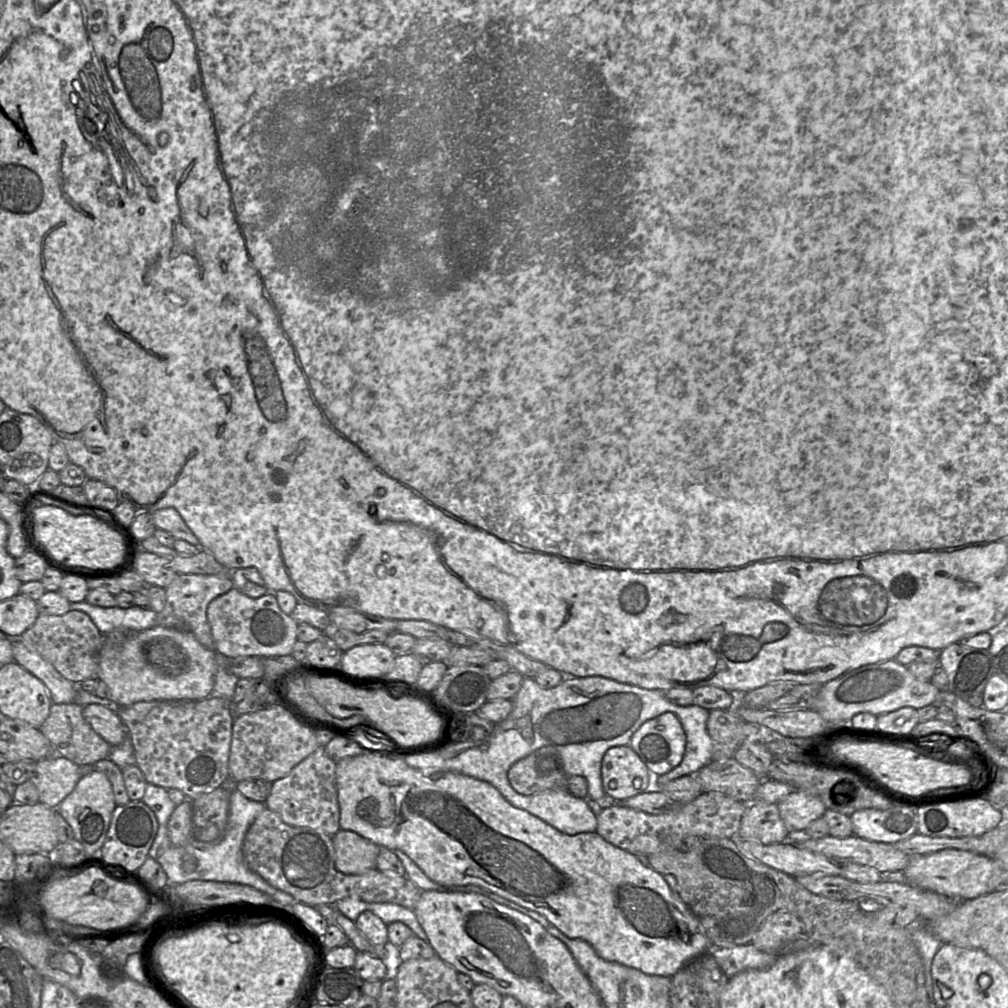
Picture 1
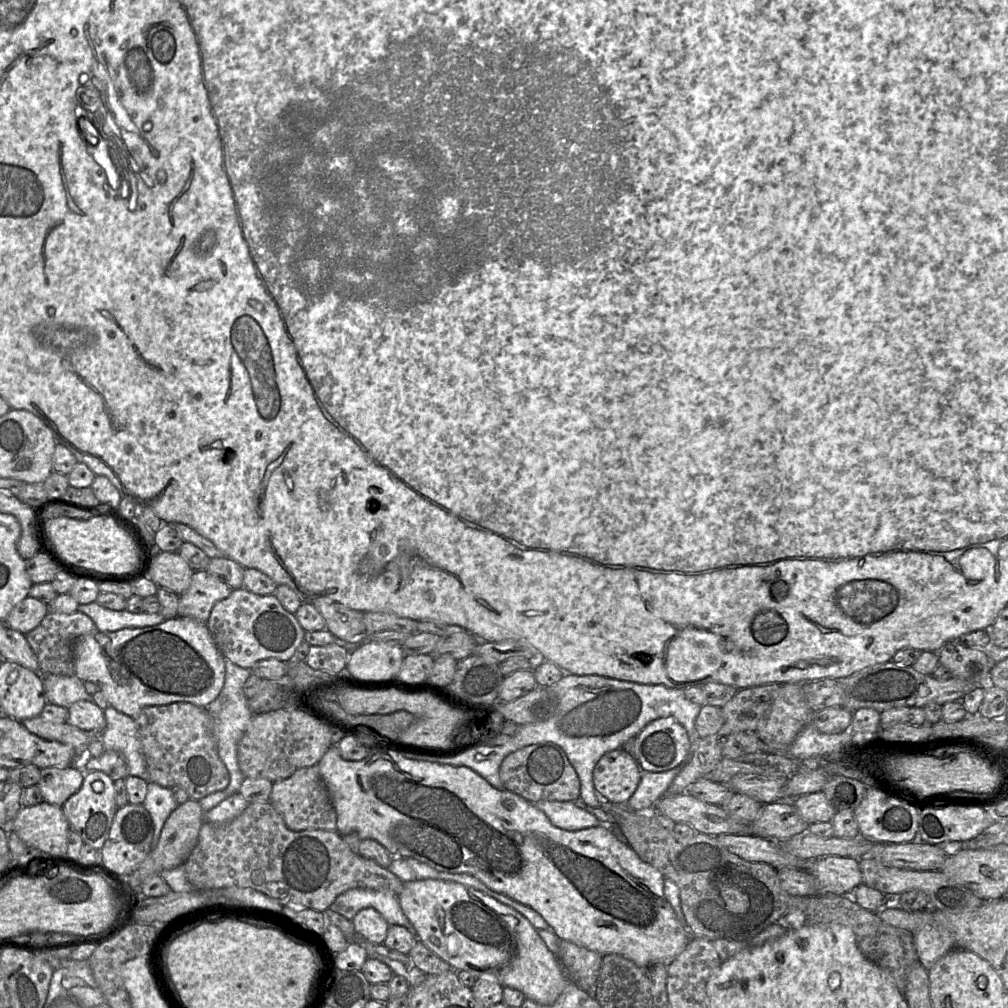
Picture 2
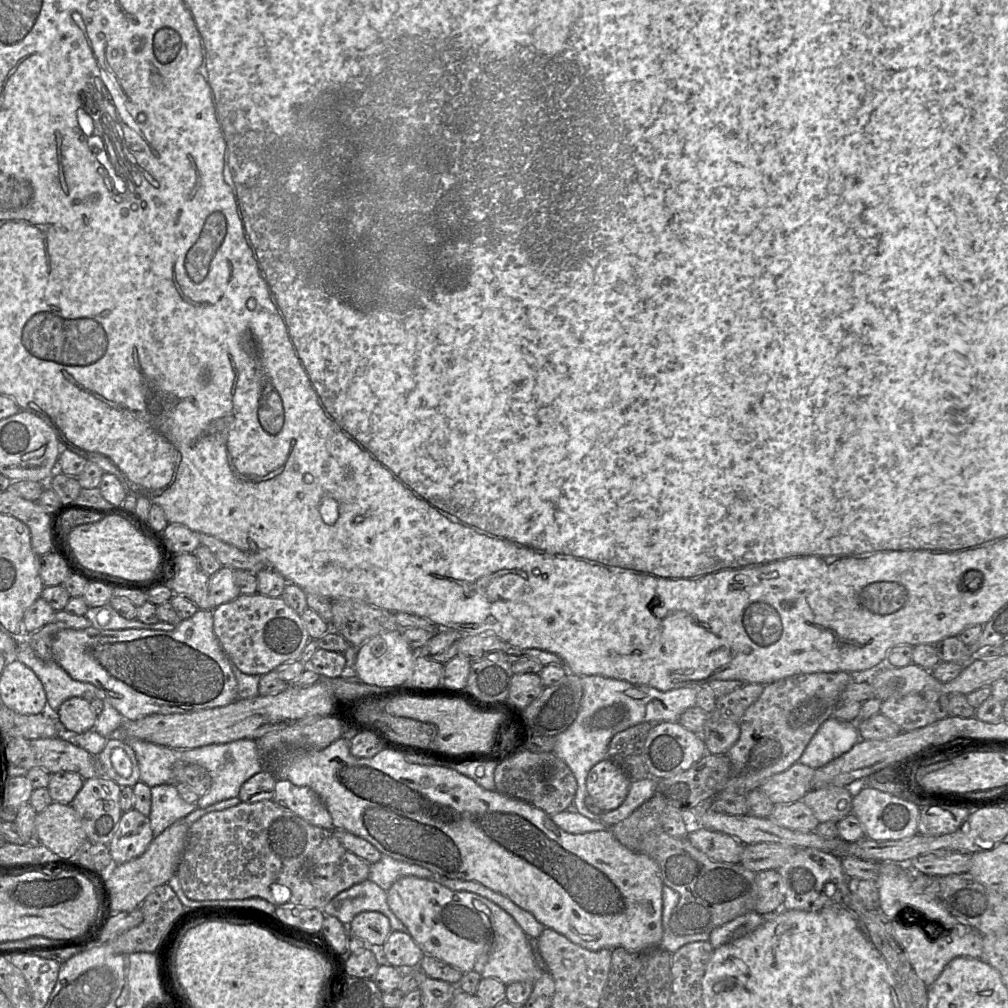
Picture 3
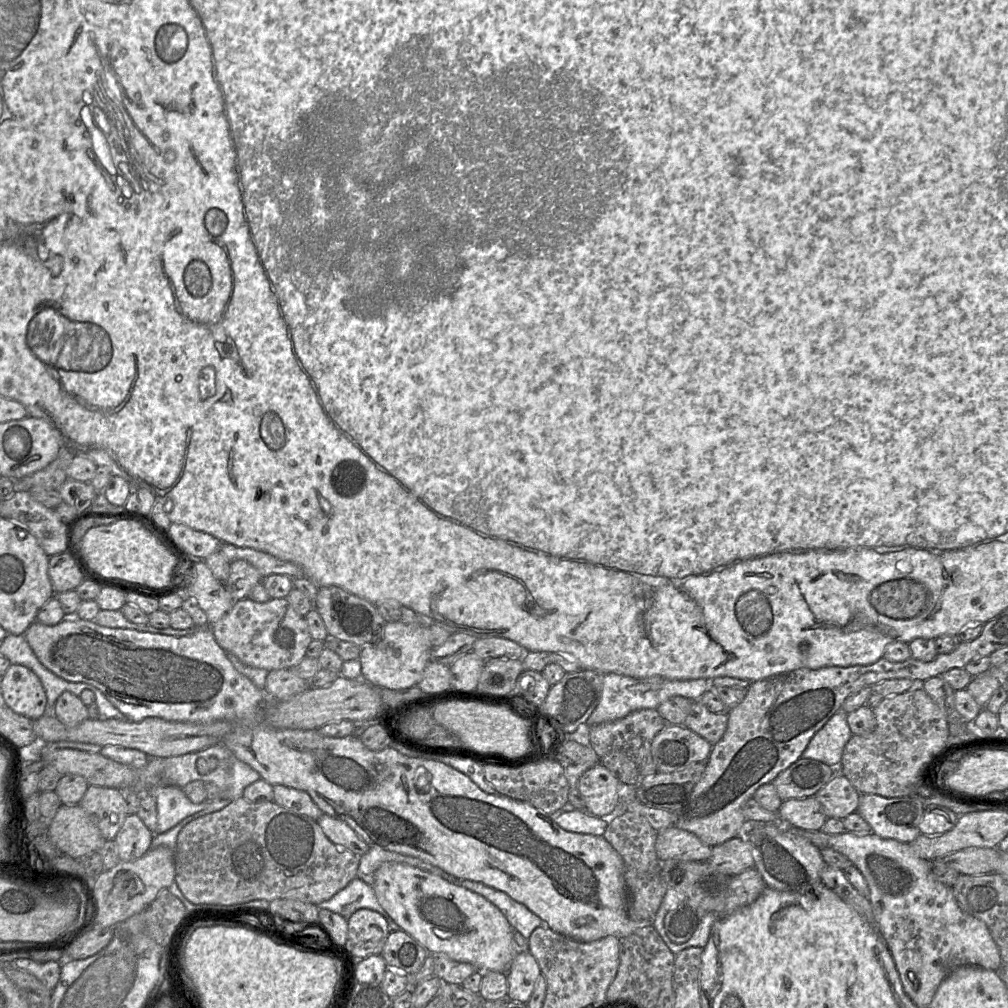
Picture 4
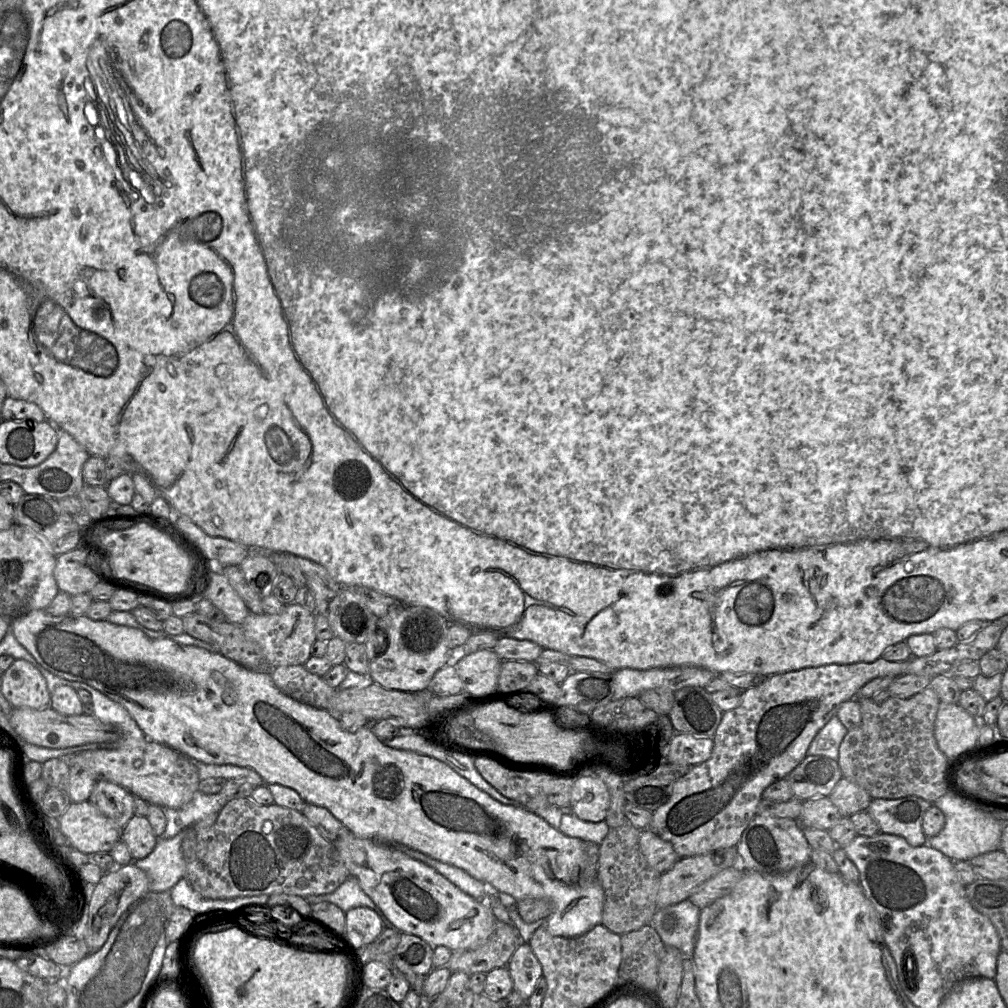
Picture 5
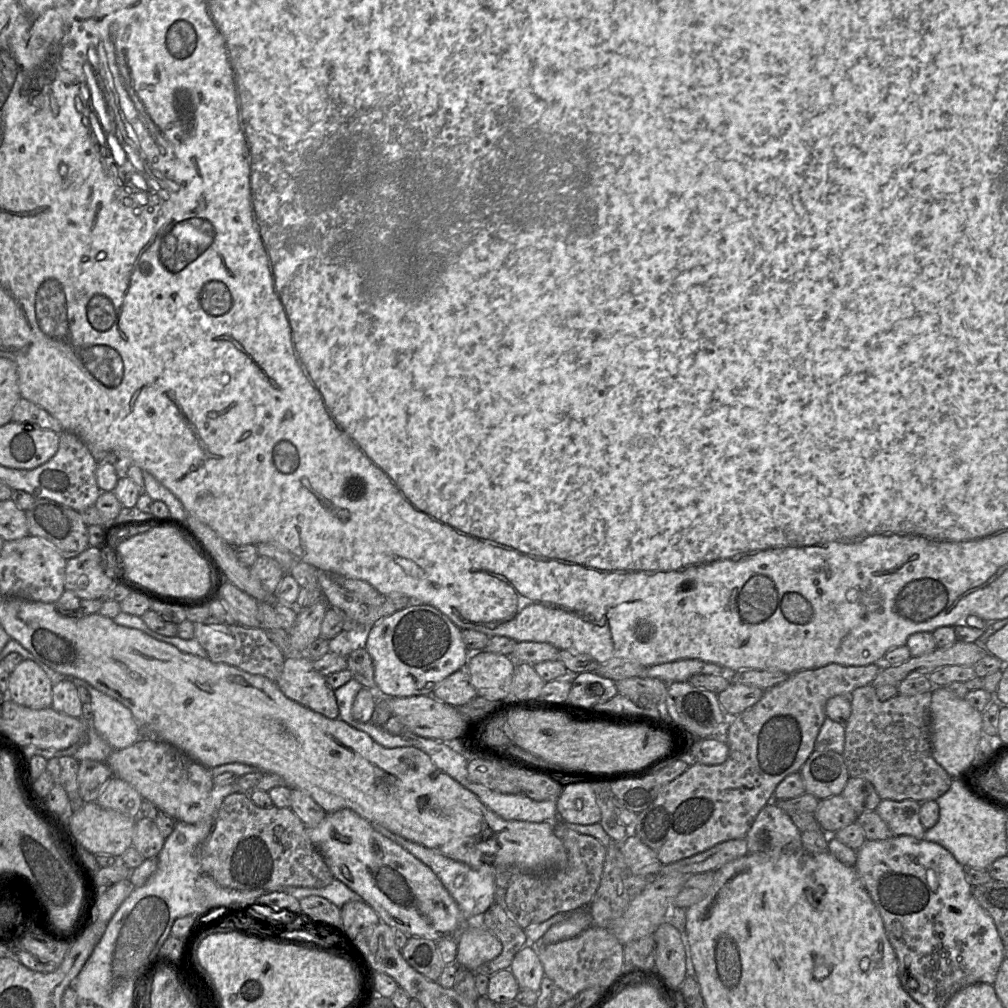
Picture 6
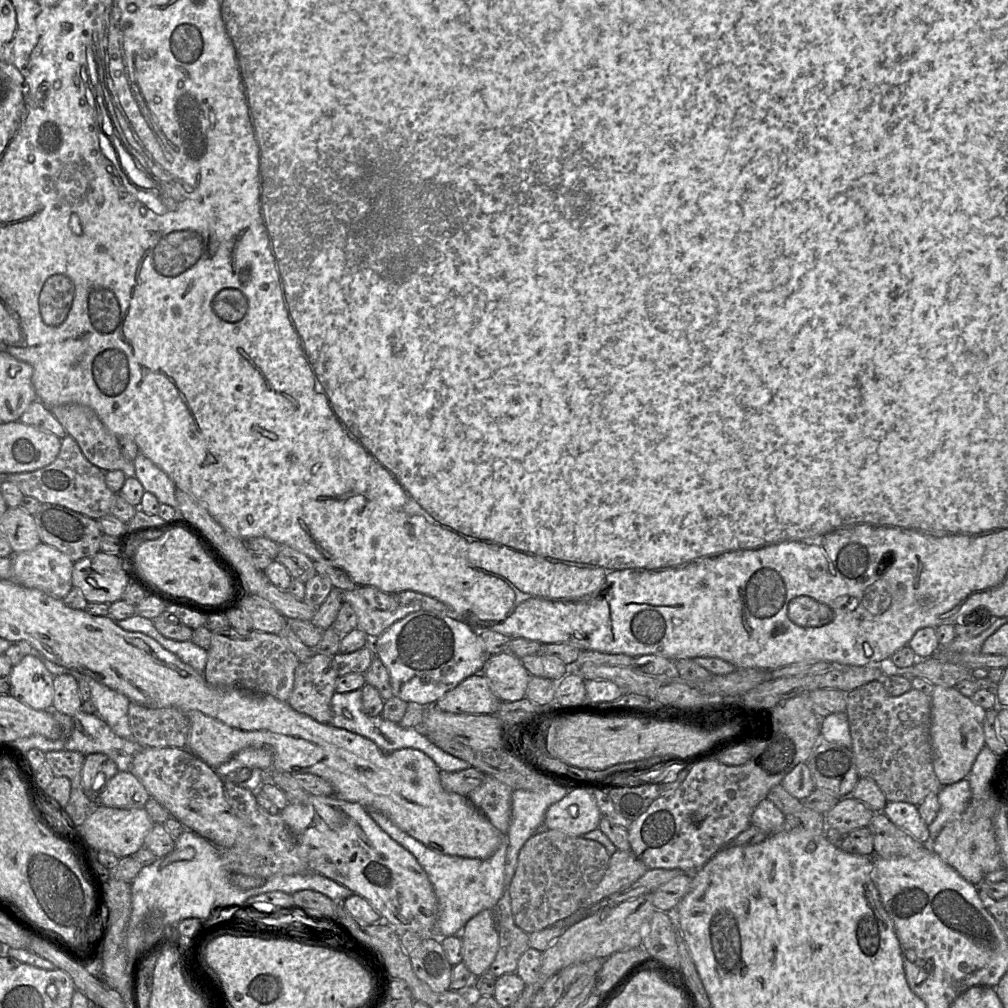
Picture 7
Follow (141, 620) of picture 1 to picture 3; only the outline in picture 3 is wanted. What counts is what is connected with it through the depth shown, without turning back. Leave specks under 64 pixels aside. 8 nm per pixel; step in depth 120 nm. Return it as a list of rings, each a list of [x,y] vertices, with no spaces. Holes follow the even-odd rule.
[[[109,604],[97,607],[89,607],[85,616],[90,620],[94,628],[100,630],[119,630],[127,628],[154,629],[154,630],[173,630],[176,624],[164,621],[147,624],[138,619],[129,620],[122,617]]]

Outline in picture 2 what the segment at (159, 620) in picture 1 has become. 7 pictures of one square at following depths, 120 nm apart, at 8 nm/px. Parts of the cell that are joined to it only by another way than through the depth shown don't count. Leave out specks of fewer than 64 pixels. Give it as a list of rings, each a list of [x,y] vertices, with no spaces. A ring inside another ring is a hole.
[[[207,570],[194,571],[189,588],[180,595],[179,615],[207,623],[213,606],[233,589]]]

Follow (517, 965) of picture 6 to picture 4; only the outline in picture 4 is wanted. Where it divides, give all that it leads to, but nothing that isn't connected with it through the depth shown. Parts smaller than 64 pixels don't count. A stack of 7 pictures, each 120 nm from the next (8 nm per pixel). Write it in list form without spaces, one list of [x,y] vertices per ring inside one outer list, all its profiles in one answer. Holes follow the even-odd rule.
[[[529,951],[518,953],[506,974],[510,1000],[527,1004],[533,993],[536,980],[541,974],[535,957]]]

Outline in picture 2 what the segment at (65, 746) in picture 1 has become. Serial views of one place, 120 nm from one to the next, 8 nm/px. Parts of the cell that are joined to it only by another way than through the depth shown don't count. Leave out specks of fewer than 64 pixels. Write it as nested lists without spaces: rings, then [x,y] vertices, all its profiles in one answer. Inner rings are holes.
[[[47,703],[40,715],[35,718],[19,721],[31,733],[47,741],[57,741],[69,745],[77,752],[73,766],[81,767],[86,758],[86,749],[98,733],[81,730],[69,723],[67,708]]]

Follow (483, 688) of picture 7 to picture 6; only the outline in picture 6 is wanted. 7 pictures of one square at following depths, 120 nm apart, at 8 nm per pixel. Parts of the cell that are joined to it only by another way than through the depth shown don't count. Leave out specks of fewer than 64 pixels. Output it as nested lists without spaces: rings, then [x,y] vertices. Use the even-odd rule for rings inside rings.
[[[462,668],[441,681],[433,690],[432,696],[445,704],[460,707],[477,696],[470,676]]]

